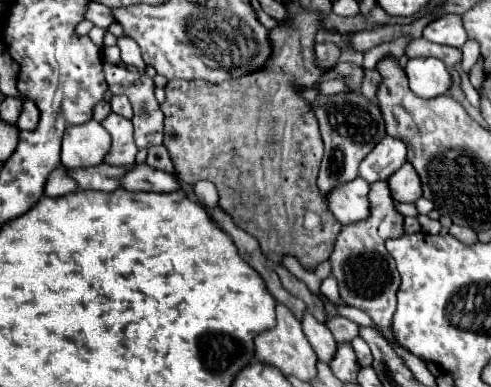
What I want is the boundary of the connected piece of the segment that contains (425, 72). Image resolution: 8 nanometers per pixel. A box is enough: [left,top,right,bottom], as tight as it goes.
[407,56,451,98]

